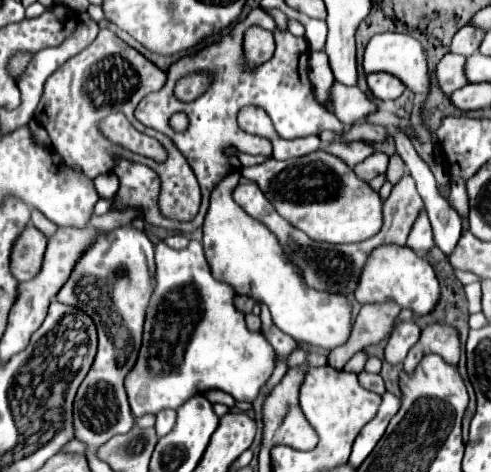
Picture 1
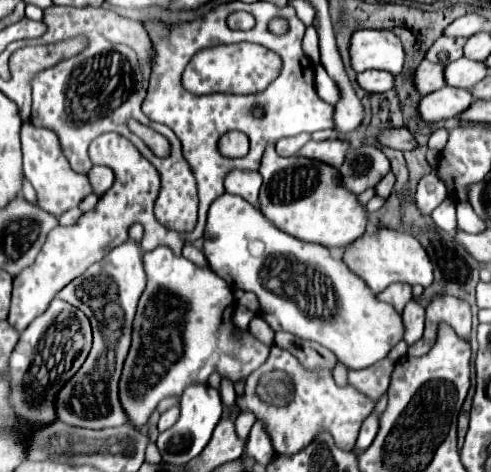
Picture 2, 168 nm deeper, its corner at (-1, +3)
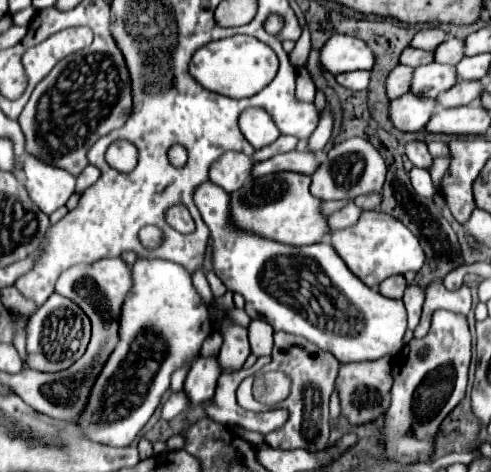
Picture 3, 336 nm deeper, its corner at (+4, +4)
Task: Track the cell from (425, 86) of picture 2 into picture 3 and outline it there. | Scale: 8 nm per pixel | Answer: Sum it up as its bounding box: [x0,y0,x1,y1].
[386,66,414,100]

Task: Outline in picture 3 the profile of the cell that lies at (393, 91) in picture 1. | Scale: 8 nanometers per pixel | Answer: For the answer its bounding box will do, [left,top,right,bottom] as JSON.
[336,70,370,90]

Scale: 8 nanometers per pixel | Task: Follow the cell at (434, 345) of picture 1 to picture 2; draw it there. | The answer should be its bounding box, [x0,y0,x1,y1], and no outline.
[409,295,471,357]

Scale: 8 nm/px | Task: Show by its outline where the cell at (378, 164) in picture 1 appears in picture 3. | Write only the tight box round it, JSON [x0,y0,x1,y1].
[310,138,386,200]

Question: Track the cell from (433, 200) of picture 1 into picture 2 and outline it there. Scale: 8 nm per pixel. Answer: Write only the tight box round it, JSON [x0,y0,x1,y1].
[431,198,457,231]

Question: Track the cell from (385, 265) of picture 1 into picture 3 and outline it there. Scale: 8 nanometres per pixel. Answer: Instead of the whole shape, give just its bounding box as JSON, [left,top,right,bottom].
[332,212,424,290]

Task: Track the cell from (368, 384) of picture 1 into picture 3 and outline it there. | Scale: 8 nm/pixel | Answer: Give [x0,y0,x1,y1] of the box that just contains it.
[336,356,392,424]

